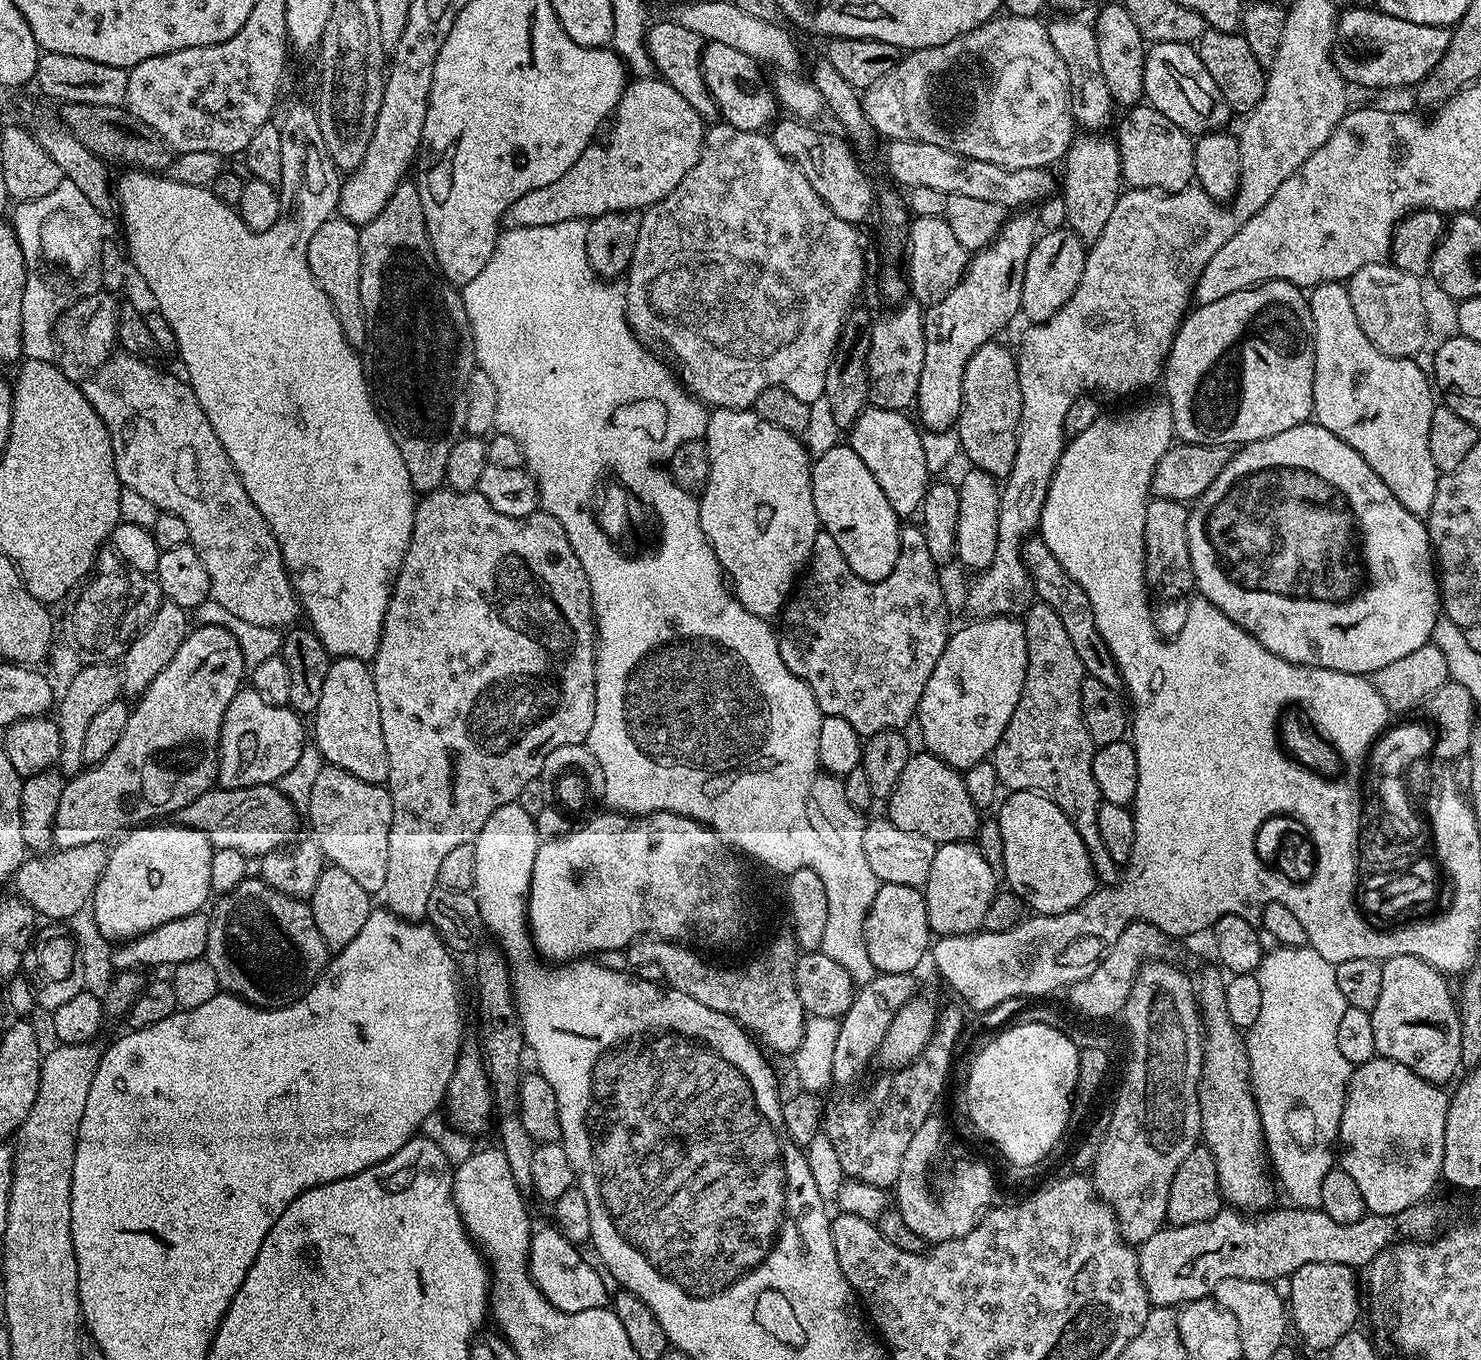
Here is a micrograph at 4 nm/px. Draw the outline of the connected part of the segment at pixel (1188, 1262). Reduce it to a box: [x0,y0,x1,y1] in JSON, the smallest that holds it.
[1139,1207,1400,1306]

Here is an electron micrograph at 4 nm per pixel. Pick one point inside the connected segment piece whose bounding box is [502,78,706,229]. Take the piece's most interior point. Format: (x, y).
(657, 137)

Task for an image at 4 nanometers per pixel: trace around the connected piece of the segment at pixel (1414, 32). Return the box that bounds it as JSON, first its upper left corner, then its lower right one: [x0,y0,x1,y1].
[1334,8,1451,88]

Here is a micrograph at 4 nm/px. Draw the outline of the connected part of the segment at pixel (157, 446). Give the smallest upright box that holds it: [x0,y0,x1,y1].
[82,354,302,630]

